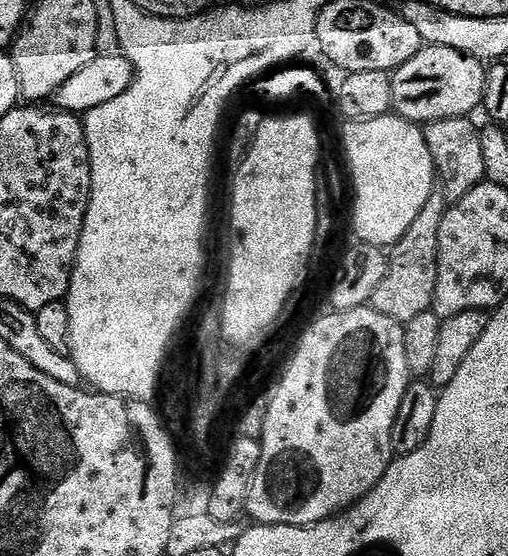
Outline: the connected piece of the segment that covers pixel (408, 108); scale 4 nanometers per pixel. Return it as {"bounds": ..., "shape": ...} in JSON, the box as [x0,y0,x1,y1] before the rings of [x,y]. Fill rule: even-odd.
{"bounds":[391,44,486,123],"shape":[[[422,44],[419,52],[391,74],[392,112],[414,123],[469,117],[482,108],[485,100],[486,68],[486,62],[455,51],[455,47]]]}

